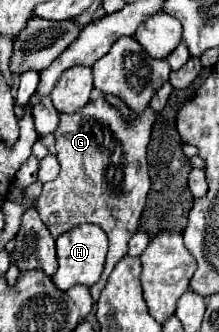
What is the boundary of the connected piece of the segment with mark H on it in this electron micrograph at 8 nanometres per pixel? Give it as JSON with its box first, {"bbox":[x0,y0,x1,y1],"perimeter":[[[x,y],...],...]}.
{"bbox":[52,224,108,290],"perimeter":[[[80,224],[68,232],[64,232],[62,236],[56,238],[56,256],[58,256],[58,270],[52,276],[54,284],[60,290],[68,290],[74,284],[86,284],[92,286],[94,282],[98,282],[102,268],[104,268],[104,258],[106,258],[106,250],[108,250],[108,240],[102,228],[94,226],[94,224]]]}

